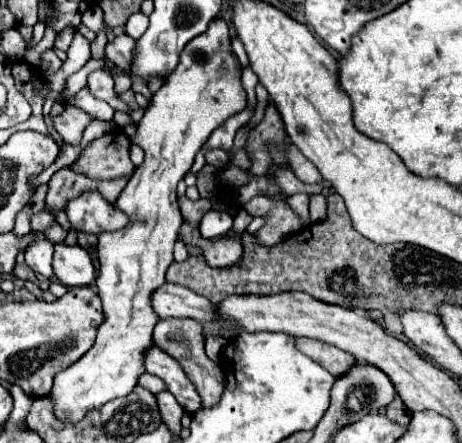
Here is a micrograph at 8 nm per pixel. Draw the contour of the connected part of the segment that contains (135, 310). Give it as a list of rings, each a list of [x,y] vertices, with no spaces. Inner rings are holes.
[[[214,19],[208,31],[184,47],[180,65],[164,81],[162,89],[154,93],[138,123],[134,143],[144,149],[144,163],[136,167],[116,201],[116,207],[128,213],[130,225],[98,235],[100,271],[96,287],[106,319],[88,353],[54,377],[54,387],[46,399],[52,401],[56,419],[66,423],[82,421],[84,413],[100,409],[136,387],[138,377],[144,373],[142,353],[154,345],[152,329],[158,323],[158,315],[150,307],[150,295],[166,283],[164,273],[174,261],[172,247],[182,227],[176,185],[190,171],[198,149],[208,141],[210,133],[244,107],[246,91],[240,83],[238,57],[232,53],[228,23]],[[218,67],[226,67],[228,73],[218,77]]]

